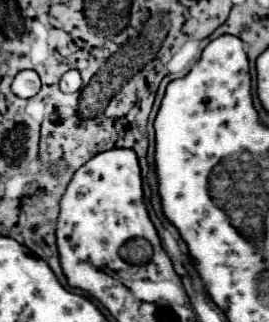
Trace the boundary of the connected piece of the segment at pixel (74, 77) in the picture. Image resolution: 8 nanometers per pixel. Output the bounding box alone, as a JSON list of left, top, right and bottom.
[60,70,82,92]

